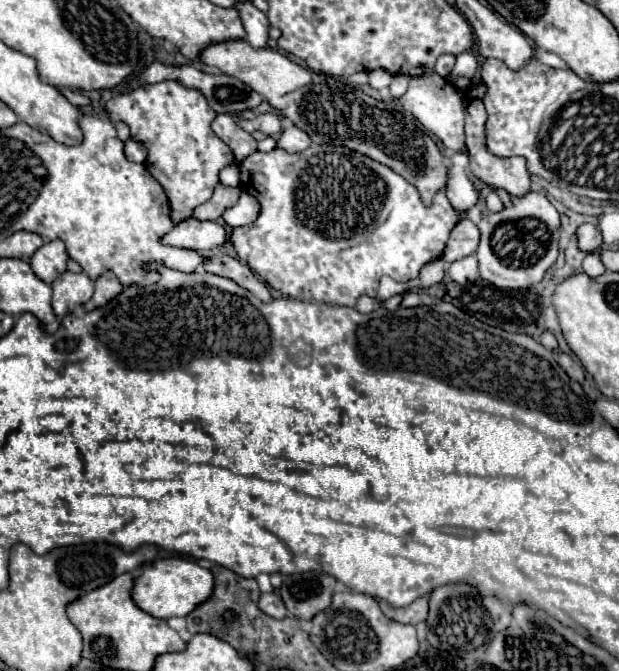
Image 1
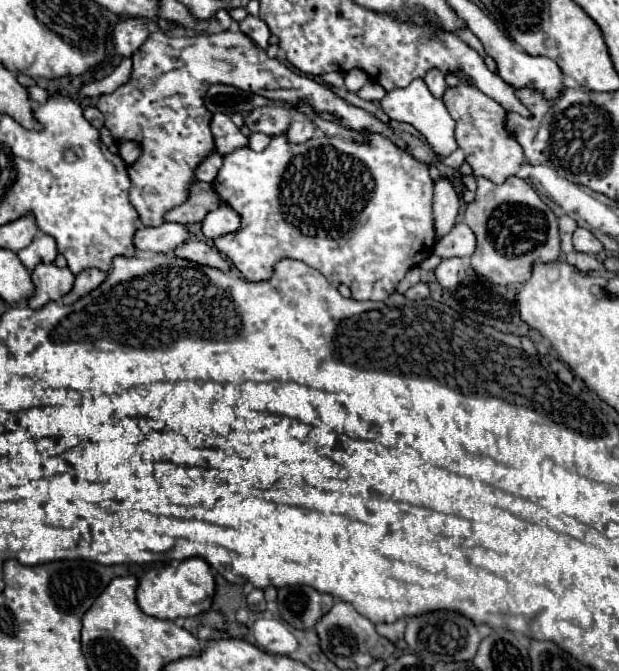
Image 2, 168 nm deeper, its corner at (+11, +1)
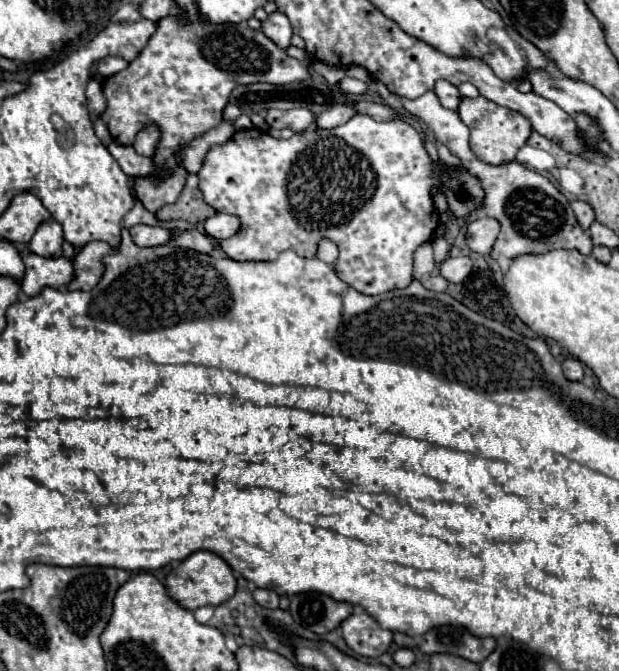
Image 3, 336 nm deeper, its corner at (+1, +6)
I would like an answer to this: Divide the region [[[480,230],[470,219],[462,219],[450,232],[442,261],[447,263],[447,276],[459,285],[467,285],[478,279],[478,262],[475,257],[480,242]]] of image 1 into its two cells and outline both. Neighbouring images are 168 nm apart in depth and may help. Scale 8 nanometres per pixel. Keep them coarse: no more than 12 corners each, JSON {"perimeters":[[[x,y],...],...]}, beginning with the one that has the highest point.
{"perimeters":[[[462,219],[450,232],[442,252],[449,264],[475,254],[477,224]],[[475,254],[447,264],[447,276],[459,285],[478,279]]]}

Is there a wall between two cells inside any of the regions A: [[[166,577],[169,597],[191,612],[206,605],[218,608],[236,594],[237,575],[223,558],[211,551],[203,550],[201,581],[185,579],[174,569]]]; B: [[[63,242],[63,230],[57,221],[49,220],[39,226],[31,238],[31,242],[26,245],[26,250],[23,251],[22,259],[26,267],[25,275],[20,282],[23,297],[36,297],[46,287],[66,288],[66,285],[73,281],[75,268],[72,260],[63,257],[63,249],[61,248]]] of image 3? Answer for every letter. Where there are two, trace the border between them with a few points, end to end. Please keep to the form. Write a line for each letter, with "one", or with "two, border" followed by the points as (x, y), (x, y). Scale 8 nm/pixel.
A: one
B: two, border (26, 250), (47, 257), (62, 256)

